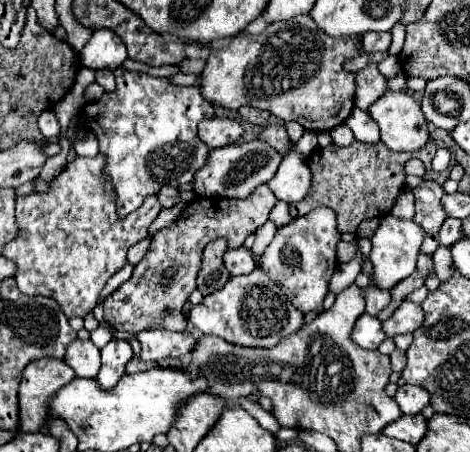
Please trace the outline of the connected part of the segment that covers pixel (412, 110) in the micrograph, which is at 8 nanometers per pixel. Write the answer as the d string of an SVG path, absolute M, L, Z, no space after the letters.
M387 90L375 104L369 106L369 116L379 124L381 130L381 142L395 152L413 152L421 148L429 140L427 132L427 120L421 112L421 106L411 98L407 92L393 92Z

